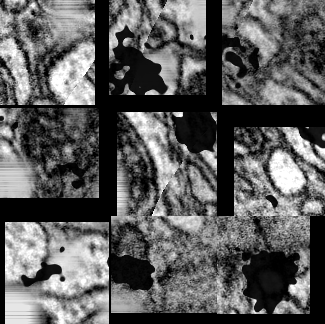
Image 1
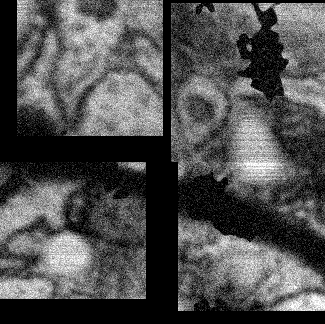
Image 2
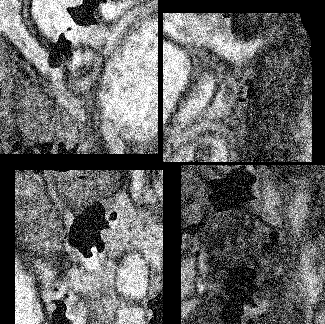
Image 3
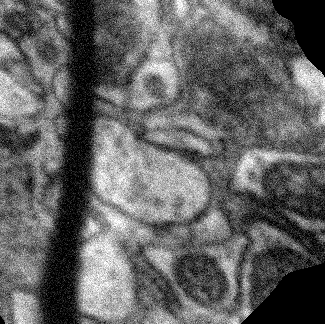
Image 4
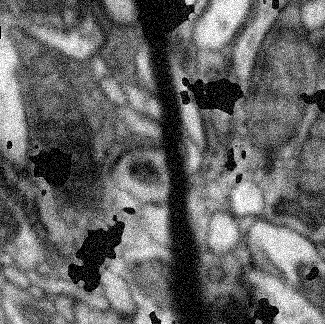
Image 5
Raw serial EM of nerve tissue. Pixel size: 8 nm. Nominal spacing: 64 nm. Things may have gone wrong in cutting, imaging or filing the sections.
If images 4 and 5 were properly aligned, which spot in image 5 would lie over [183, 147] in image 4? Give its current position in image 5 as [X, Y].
[139, 88]

